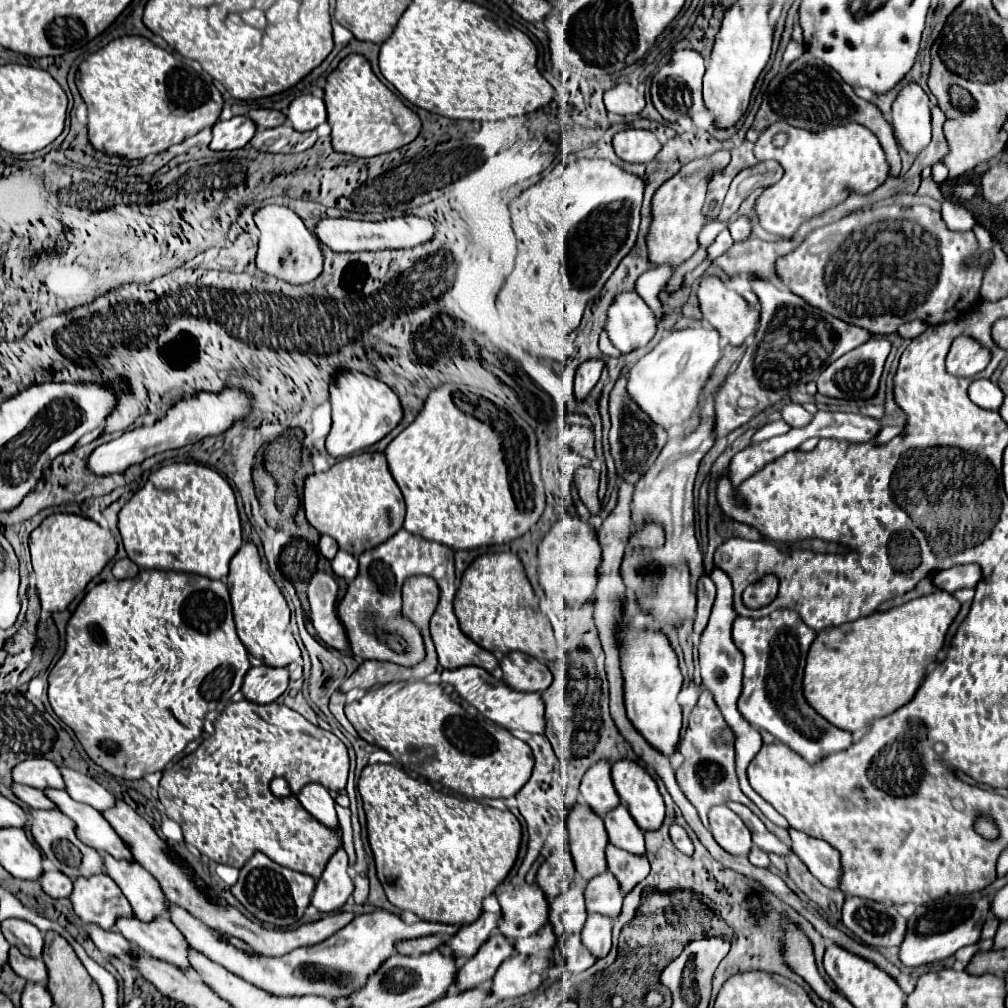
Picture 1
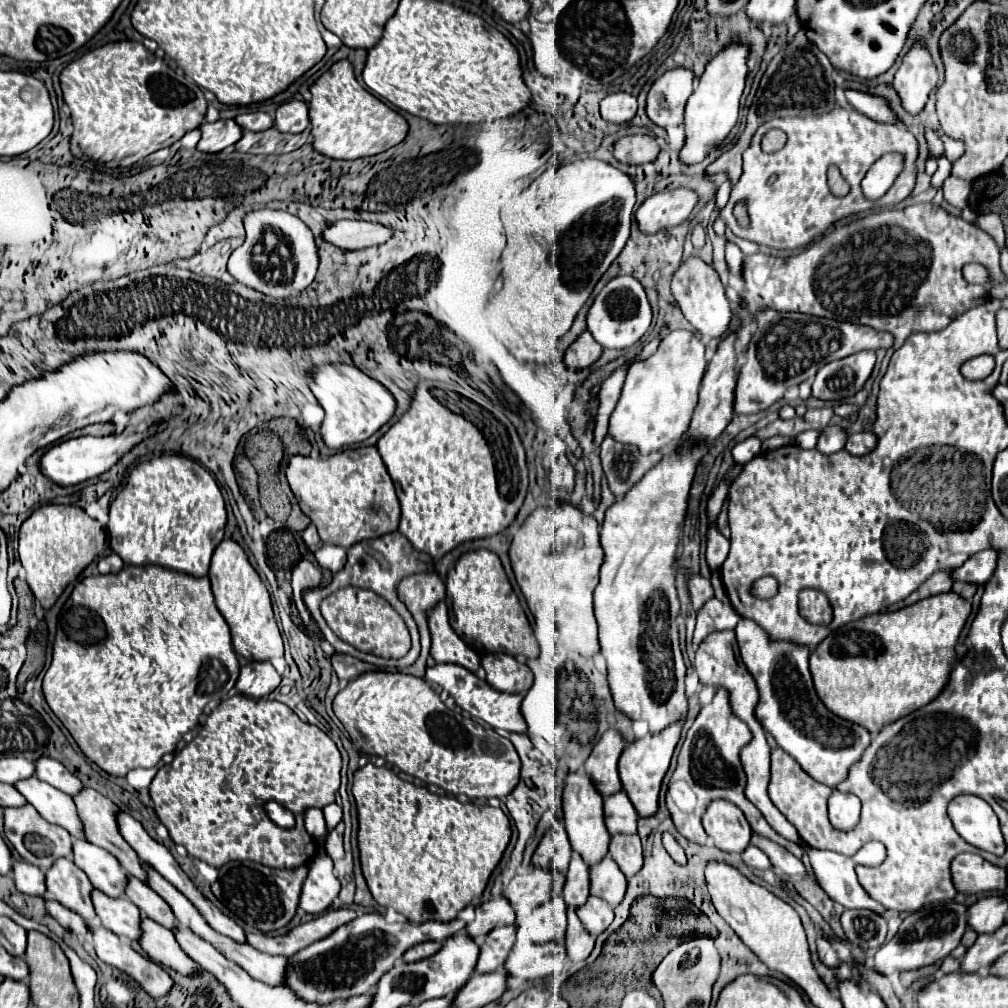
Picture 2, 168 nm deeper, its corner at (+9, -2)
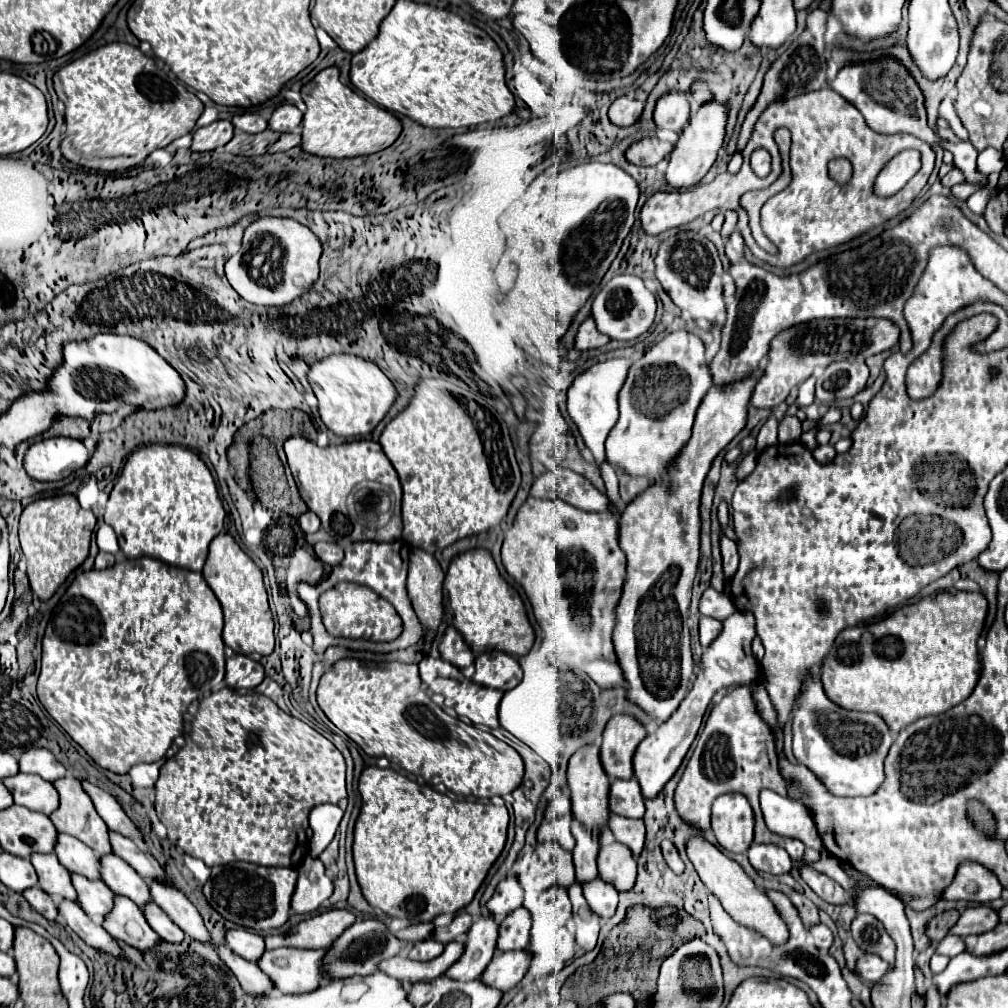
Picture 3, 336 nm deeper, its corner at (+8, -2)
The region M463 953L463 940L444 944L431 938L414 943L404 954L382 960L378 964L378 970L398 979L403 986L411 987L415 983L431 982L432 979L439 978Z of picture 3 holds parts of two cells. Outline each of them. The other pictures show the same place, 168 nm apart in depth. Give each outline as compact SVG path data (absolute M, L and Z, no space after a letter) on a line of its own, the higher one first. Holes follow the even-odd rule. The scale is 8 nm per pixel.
M431 938L431 940L414 943L413 946L409 946L405 954L412 961L427 962L442 955L444 947L444 943Z
M456 940L445 944L442 955L432 961L412 961L404 953L382 960L378 964L378 970L398 979L403 986L411 987L415 983L431 982L432 979L439 978L450 969L452 963L457 962L463 953L463 940Z

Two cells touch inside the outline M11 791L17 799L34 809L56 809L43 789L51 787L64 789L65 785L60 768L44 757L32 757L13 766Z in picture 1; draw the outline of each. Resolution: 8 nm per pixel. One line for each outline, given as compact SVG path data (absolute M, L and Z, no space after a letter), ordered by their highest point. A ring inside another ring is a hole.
M32 757L13 766L13 782L43 791L47 787L64 789L60 768L44 757Z
M11 783L11 791L15 794L17 799L23 801L29 805L31 810L34 809L56 809L55 805L52 804L51 800L48 800L47 796L40 791L39 789L35 789L34 787L28 787L28 785L23 785L19 783Z

